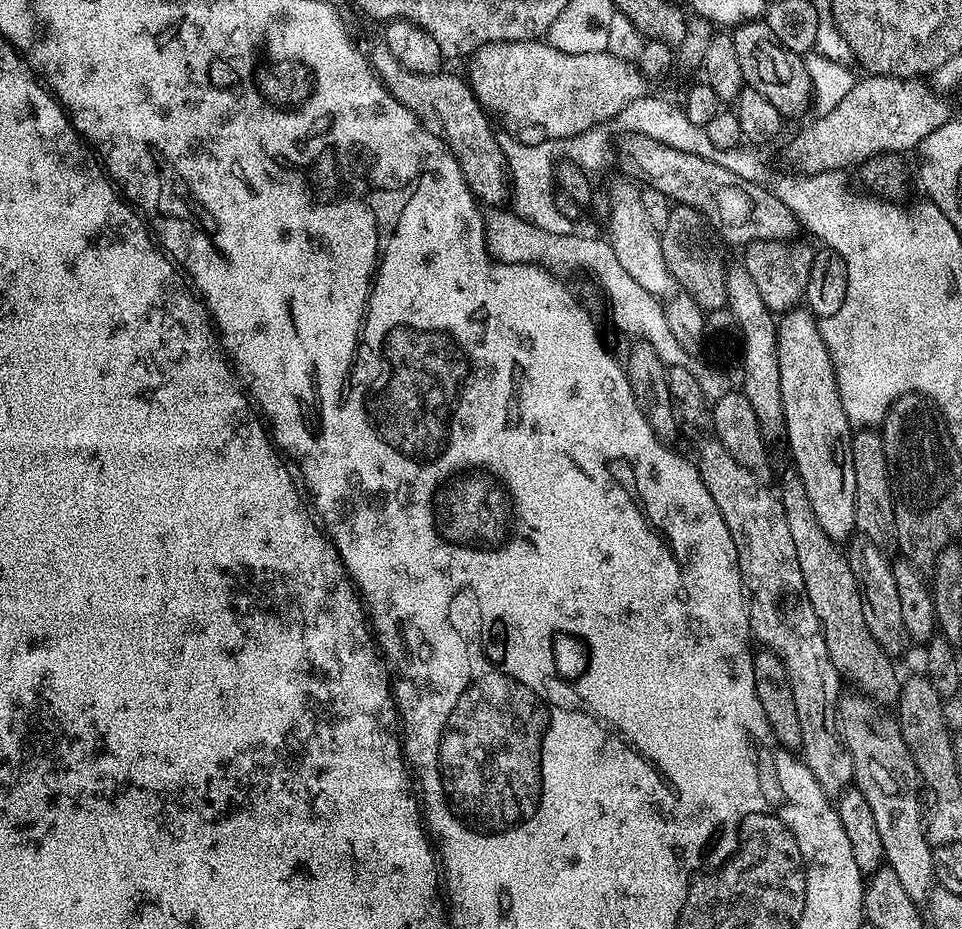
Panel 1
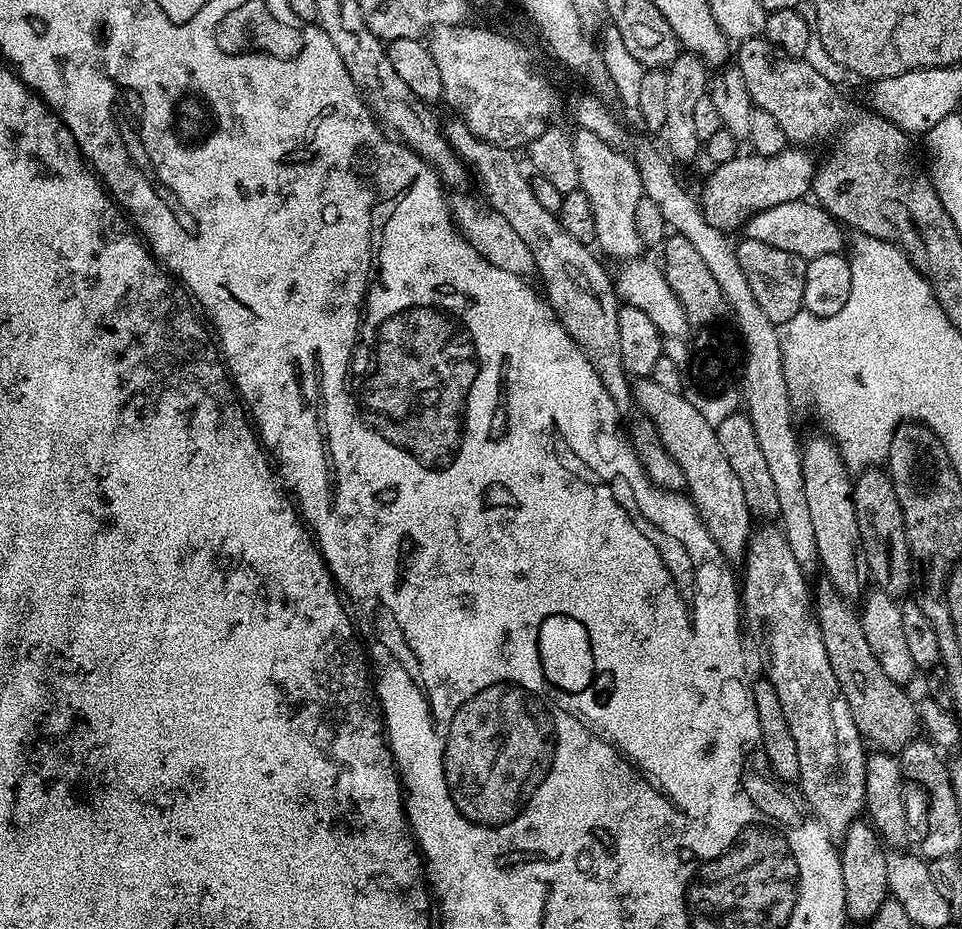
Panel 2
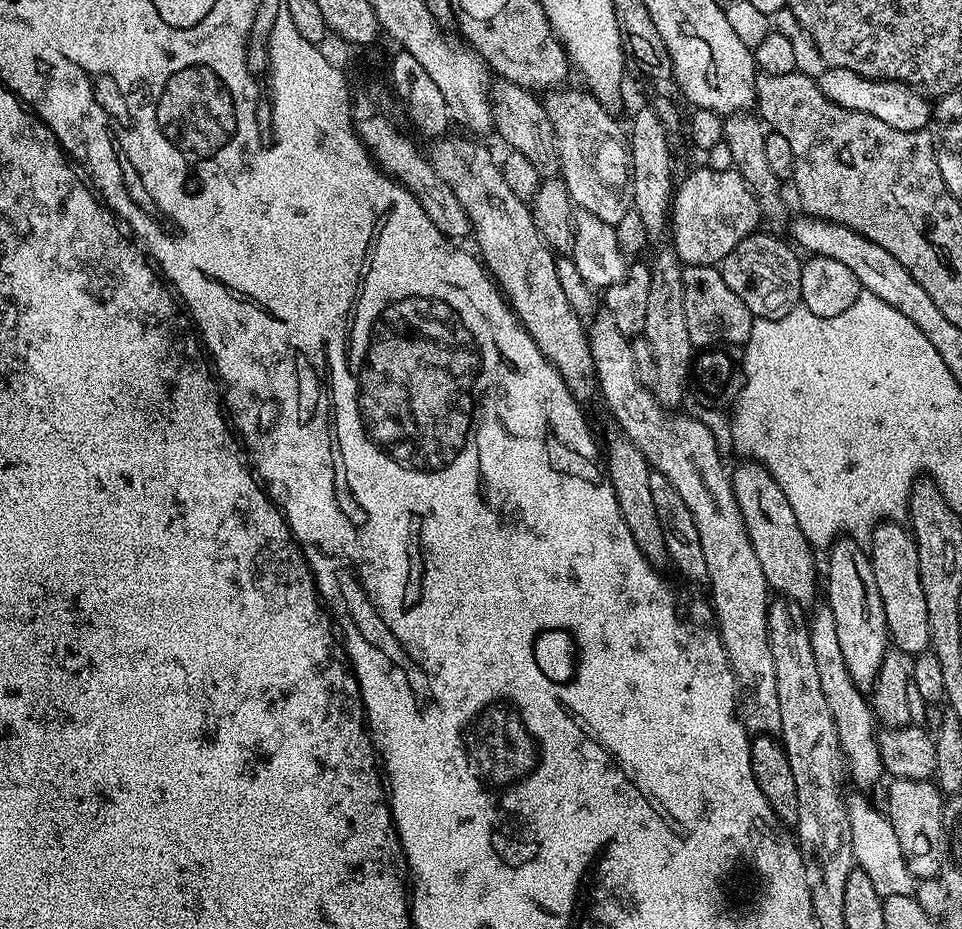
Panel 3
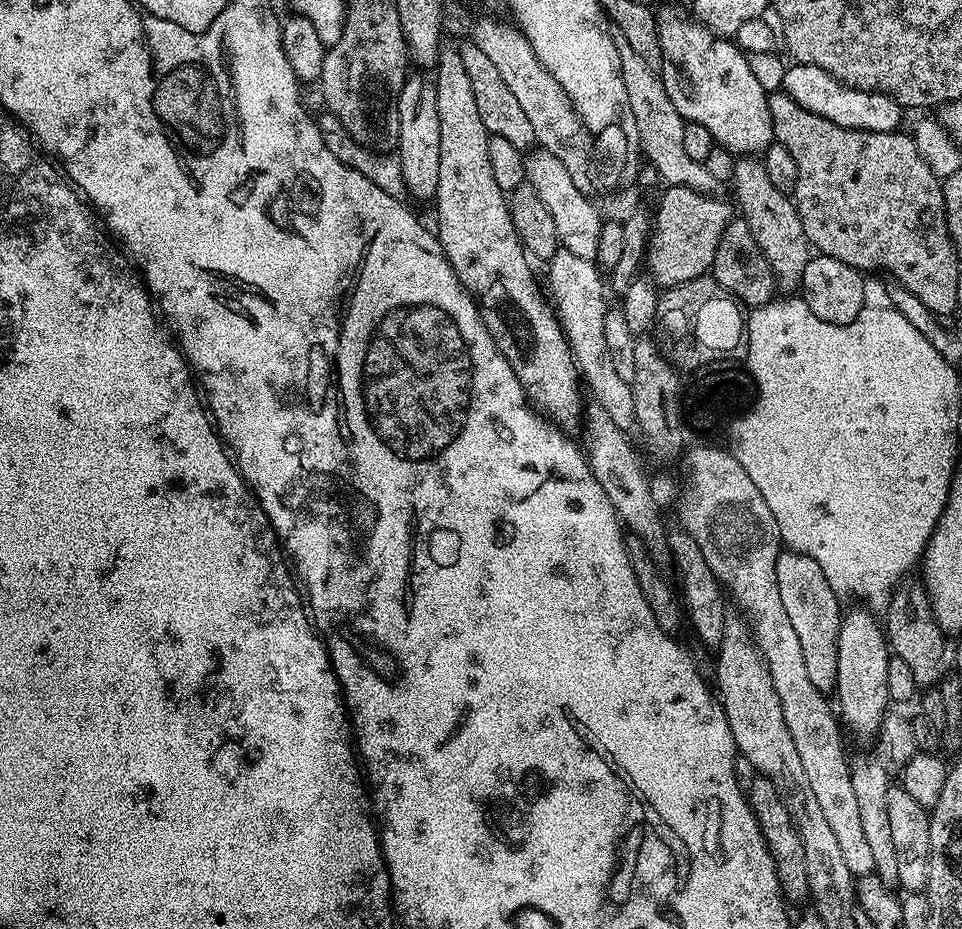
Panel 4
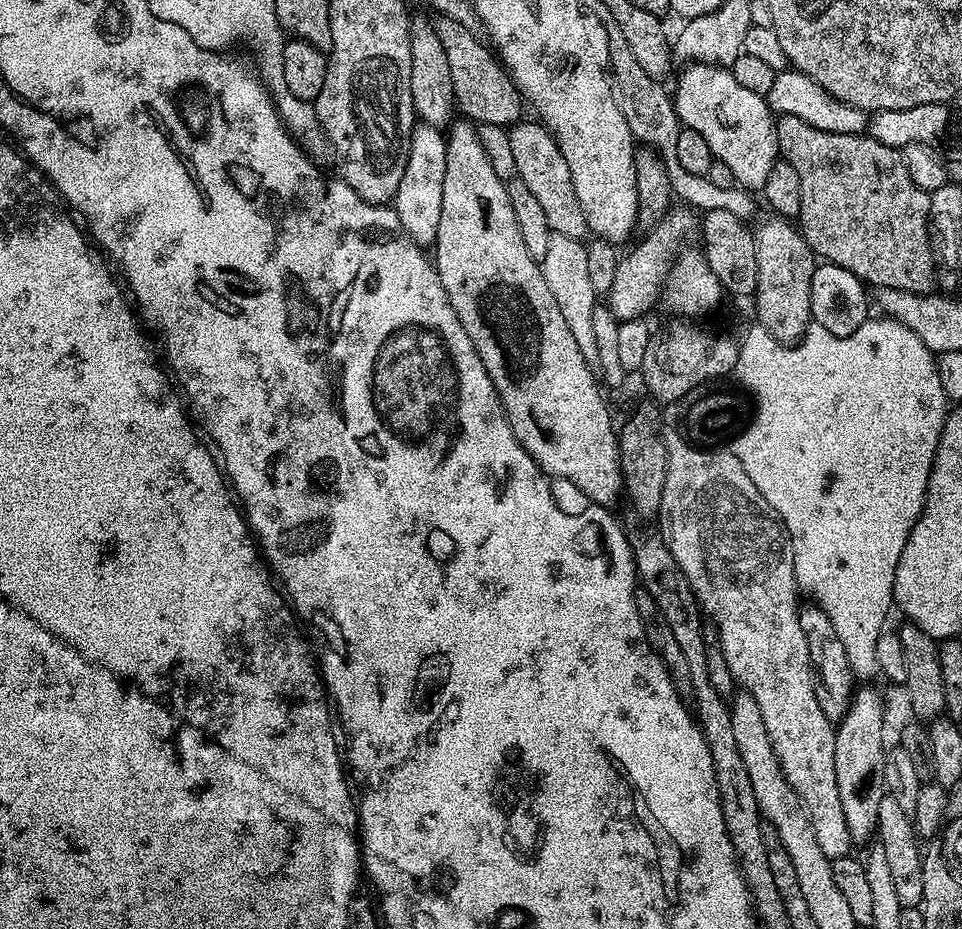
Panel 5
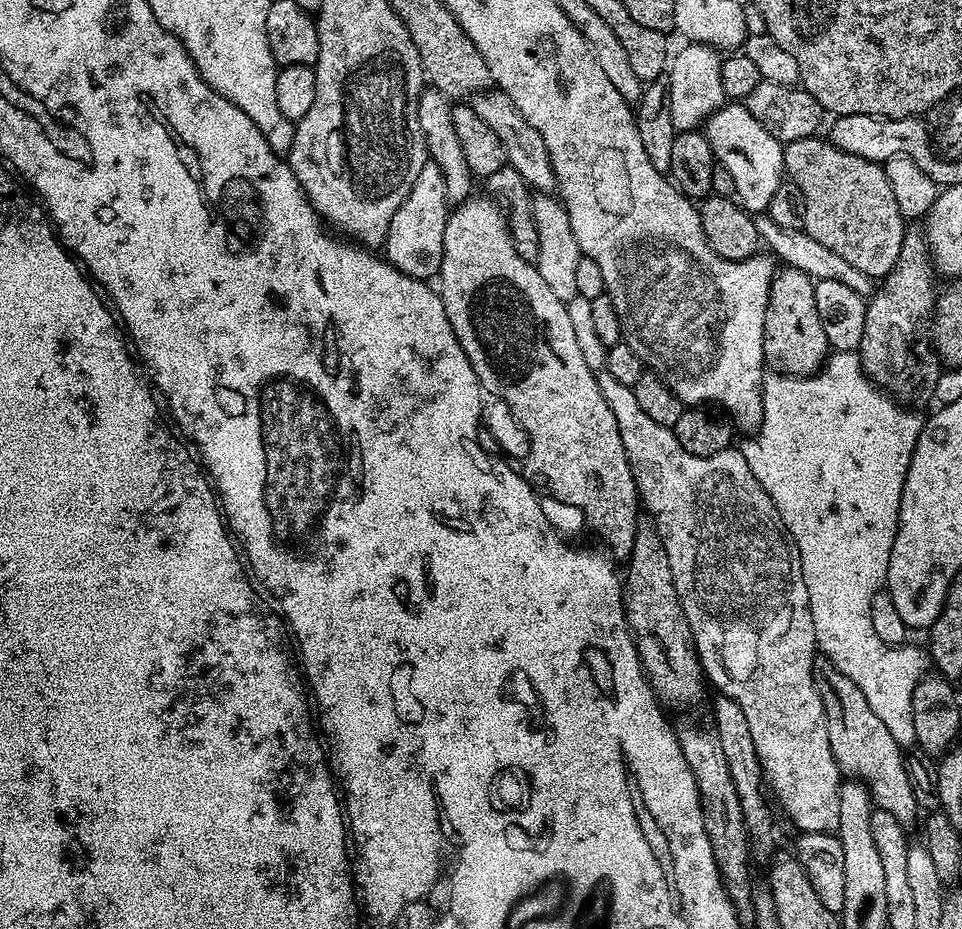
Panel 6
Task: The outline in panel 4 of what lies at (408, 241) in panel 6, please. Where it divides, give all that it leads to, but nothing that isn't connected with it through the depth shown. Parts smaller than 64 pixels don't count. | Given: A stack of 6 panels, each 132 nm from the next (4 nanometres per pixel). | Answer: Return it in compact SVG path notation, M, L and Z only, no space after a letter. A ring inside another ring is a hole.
M409 74L398 98L398 159L409 193L431 201L438 186L438 161L442 158L442 134L438 127L436 85L424 74Z

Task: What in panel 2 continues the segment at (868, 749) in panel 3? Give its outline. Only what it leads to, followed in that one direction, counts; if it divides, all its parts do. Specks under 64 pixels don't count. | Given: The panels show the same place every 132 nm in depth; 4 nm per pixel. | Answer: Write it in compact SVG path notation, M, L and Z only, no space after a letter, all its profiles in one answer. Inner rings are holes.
M694 206L694 218L676 216L668 218L666 222L673 233L686 237L694 245L694 250L698 250L698 255L702 257L702 262L706 262L710 274L714 274L718 290L722 290L727 311L730 316L732 312L736 319L736 328L740 331L739 339L742 341L742 404L753 423L755 437L758 438L759 447L771 471L775 493L778 494L779 527L790 550L794 550L794 559L804 571L805 577L812 578L820 568L818 542L814 542L814 525L810 518L810 505L806 502L802 440L801 437L796 437L796 428L792 425L793 393L784 373L784 355L780 349L778 325L766 318L762 306L758 306L758 298L754 298L750 290L750 282L746 282L746 274L742 274L736 253L737 241L729 233L710 226L700 206Z

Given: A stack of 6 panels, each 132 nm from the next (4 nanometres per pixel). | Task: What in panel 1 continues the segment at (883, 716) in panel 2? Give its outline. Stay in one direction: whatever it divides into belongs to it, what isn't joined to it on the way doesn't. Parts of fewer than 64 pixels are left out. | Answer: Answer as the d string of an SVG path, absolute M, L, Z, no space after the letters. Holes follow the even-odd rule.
M787 466L780 476L778 495L783 513L786 514L786 526L790 538L798 553L798 564L802 571L802 580L806 585L807 598L818 618L823 638L826 640L827 654L836 669L842 673L845 681L853 680L855 687L864 695L885 706L892 706L900 699L901 677L896 677L893 657L886 653L866 625L866 616L862 611L862 600L848 557L837 541L830 538L818 523L811 509L810 498L802 485L795 467Z

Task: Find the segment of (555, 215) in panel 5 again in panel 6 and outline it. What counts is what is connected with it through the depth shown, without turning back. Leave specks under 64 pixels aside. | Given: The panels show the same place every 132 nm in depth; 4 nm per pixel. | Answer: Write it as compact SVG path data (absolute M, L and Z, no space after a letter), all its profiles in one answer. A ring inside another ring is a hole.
M485 90L471 97L470 105L474 113L494 130L502 146L505 147L507 167L518 170L518 174L522 174L529 189L540 194L555 193L556 175L546 150L546 142L542 142L542 134L538 134L538 130L534 130L534 126L530 126L526 118L522 118L518 106L510 102L508 95L499 90Z

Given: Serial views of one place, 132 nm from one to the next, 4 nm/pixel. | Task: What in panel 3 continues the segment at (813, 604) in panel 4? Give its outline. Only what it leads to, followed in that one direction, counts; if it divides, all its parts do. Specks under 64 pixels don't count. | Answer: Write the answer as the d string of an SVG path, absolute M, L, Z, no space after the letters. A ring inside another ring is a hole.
M745 459L740 463L740 466L733 467L730 474L732 489L769 587L775 591L777 589L780 591L777 593L787 599L807 604L806 602L813 600L818 584L815 549L802 534L802 528L798 526L786 494L782 493L782 488L769 471L753 460Z

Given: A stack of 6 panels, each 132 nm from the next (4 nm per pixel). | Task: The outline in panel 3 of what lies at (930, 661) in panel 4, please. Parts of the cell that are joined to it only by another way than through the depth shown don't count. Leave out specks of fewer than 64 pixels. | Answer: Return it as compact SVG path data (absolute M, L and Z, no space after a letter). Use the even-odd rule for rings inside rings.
M881 522L871 532L870 559L874 582L878 582L878 594L882 594L882 610L886 610L891 643L905 654L927 652L932 639L930 622L926 618L926 594L922 594L922 578L918 570L916 541L911 531L900 522Z

